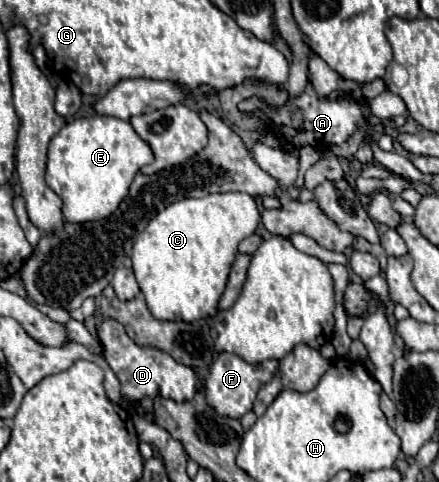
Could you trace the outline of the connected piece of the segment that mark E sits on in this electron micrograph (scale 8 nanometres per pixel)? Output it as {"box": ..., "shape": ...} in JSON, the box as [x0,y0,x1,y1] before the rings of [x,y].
{"box":[45,116,153,224],"shape":[[[85,116],[77,118],[69,124],[65,124],[57,136],[51,138],[49,152],[47,152],[47,172],[45,180],[53,192],[63,200],[63,214],[65,220],[71,224],[83,224],[83,222],[95,222],[101,218],[107,218],[111,212],[117,210],[121,200],[129,192],[129,184],[135,178],[135,174],[141,170],[141,166],[151,164],[153,152],[147,142],[143,142],[137,132],[131,128],[129,122],[111,118],[111,116]]]}

